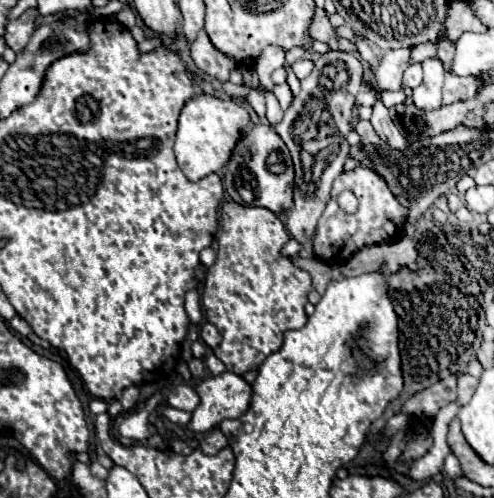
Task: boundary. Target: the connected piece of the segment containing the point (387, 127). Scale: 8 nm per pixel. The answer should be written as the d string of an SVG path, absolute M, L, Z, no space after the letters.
M383 103L373 105L373 115L371 115L371 125L379 139L383 139L391 149L395 151L405 151L409 147L409 141L399 133L395 123L389 117L389 111L385 109Z

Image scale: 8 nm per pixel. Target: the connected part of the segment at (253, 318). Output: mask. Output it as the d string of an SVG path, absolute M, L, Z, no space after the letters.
M227 201L221 205L219 233L217 259L207 269L201 301L207 321L223 335L221 345L213 353L225 363L227 371L243 375L257 369L267 355L279 351L285 331L307 323L305 303L313 283L305 269L281 253L289 233L273 211Z

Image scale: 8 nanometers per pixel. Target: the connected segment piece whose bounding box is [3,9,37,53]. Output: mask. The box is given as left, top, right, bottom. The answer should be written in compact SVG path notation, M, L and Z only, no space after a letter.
M29 9L29 11L25 11L19 19L11 21L11 23L7 25L3 37L5 37L7 47L11 47L15 53L23 51L23 47L27 45L31 33L33 33L33 29L35 29L35 27L33 27L35 17L37 17L37 11L35 11L35 9Z

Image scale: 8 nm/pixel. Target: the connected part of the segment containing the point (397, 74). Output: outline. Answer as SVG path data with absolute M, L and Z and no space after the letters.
M411 47L385 51L385 55L381 57L381 65L375 71L381 89L401 89L401 77L409 65L409 57Z

